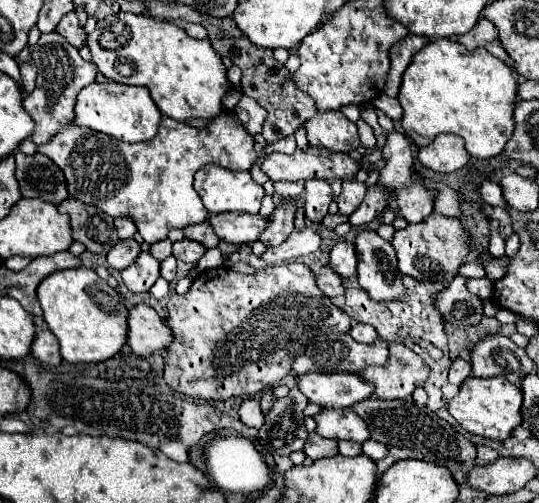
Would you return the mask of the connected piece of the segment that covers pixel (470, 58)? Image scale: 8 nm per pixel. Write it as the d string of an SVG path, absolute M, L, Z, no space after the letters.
M449 38L431 40L421 52L417 52L403 74L399 90L399 102L403 106L403 130L419 146L427 146L437 134L451 132L467 142L467 152L475 158L493 158L503 152L507 140L515 130L515 100L517 100L517 78L515 68L489 54L485 48L467 50L463 44Z

